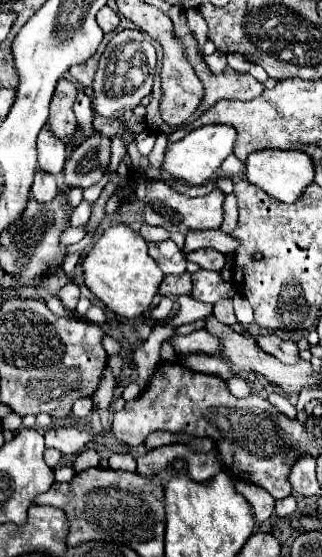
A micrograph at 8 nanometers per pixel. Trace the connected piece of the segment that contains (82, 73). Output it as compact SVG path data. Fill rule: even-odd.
M92 56L88 62L80 64L80 66L72 66L70 74L82 84L82 86L90 86L92 84L92 62L98 62L100 56Z

